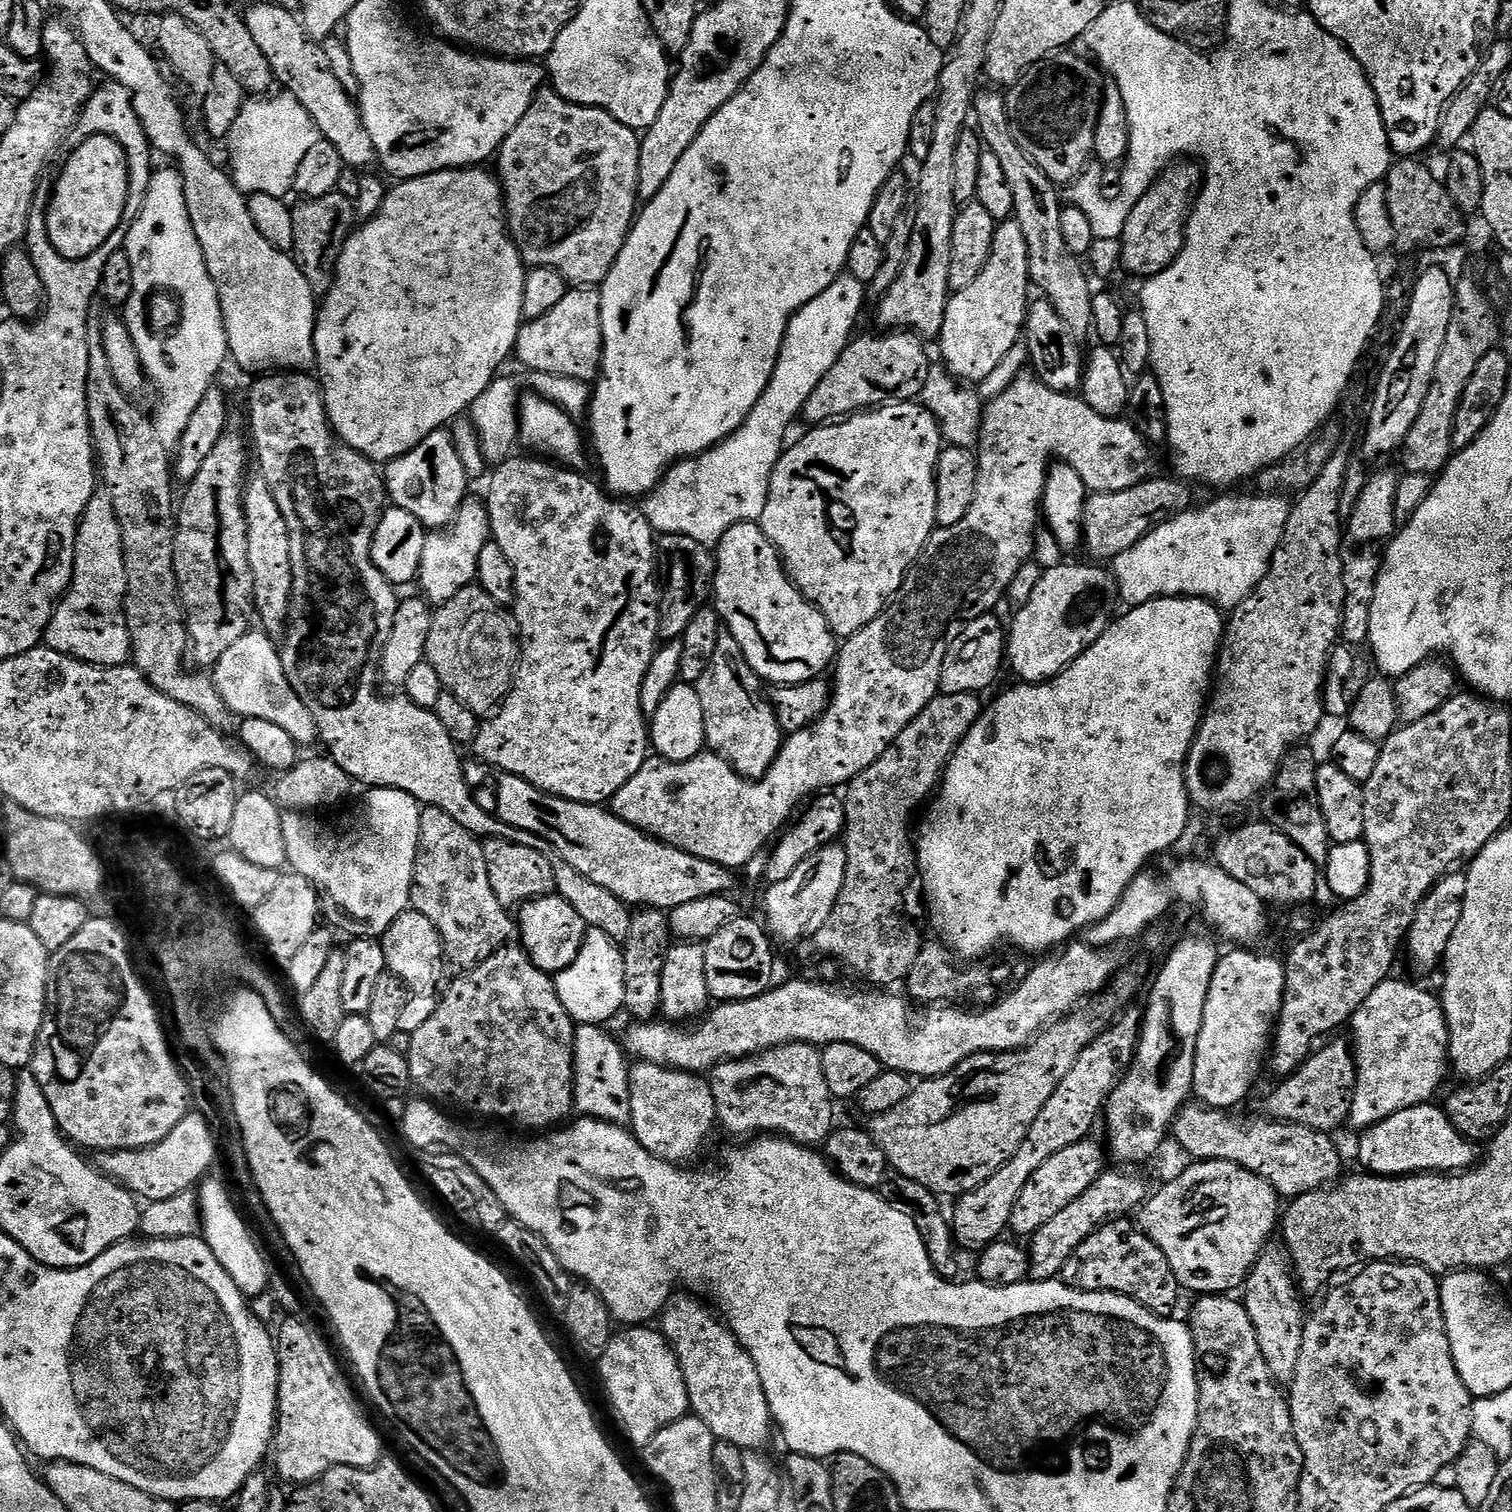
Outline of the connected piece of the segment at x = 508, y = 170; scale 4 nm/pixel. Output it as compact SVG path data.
M551 86L541 87L536 96L530 102L530 110L522 114L522 122L510 130L508 137L500 144L500 151L494 157L494 175L500 182L500 191L504 197L504 214L506 227L511 235L516 249L520 252L520 258L525 265L537 268L538 266L550 266L562 274L572 286L600 286L610 274L622 246L626 242L628 233L632 231L633 223L638 215L638 154L640 153L641 137L637 129L628 128L618 118L614 118L606 110L591 108L585 104L575 104L566 98L562 98L556 89Z

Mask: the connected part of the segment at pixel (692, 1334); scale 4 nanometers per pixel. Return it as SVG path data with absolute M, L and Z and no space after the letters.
M684 1294L684 1297L679 1300L679 1298L673 1299L669 1303L668 1307L664 1309L662 1315L658 1320L659 1331L664 1333L666 1339L668 1339L668 1344L676 1352L676 1357L678 1362L682 1366L682 1374L684 1375L684 1381L686 1382L686 1390L688 1391L688 1402L691 1411L698 1418L702 1418L702 1422L706 1422L706 1426L710 1426L710 1430L716 1435L717 1440L725 1440L726 1442L734 1442L734 1446L743 1448L745 1450L760 1450L765 1446L764 1443L771 1438L772 1432L774 1436L774 1421L772 1419L772 1411L770 1406L766 1402L766 1394L762 1390L762 1378L758 1374L758 1370L754 1366L754 1362L750 1358L750 1354L746 1354L746 1350L741 1344L736 1340L735 1334L728 1329L728 1325L724 1323L723 1319L707 1303L699 1304L691 1295Z

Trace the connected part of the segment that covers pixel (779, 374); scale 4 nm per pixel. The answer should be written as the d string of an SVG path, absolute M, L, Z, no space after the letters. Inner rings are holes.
M841 274L829 288L822 290L818 298L806 302L792 315L788 329L778 354L778 362L774 366L774 374L770 374L770 382L766 382L766 390L762 390L762 398L754 402L754 410L746 414L746 422L727 436L722 443L707 448L699 456L690 456L677 460L664 474L664 479L656 485L655 492L643 497L642 507L650 526L660 534L682 534L686 538L694 538L694 542L702 542L709 546L720 543L720 539L735 524L747 524L759 521L762 510L766 510L770 478L774 474L774 466L780 461L786 447L784 439L788 436L788 427L803 413L806 398L814 394L814 386L826 378L830 366L838 362L844 353L844 347L853 339L857 331L856 319L866 301L866 286L858 282L858 278Z

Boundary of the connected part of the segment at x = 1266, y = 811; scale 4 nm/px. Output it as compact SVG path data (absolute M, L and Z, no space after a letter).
M1299 744L1284 756L1272 786L1259 799L1259 815L1264 822L1284 833L1312 862L1323 866L1328 861L1331 843L1317 796L1317 770L1320 762L1308 746Z

